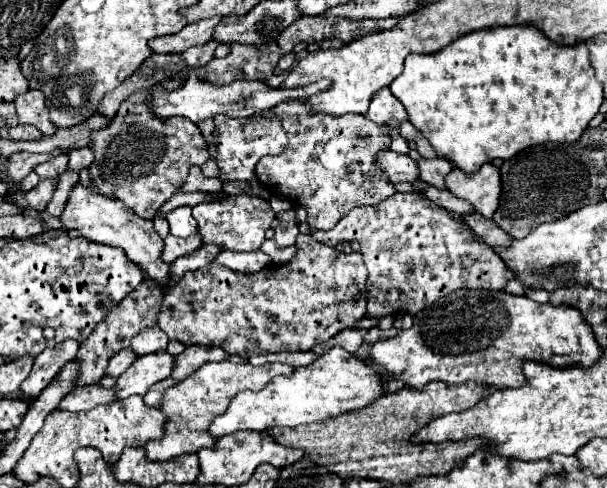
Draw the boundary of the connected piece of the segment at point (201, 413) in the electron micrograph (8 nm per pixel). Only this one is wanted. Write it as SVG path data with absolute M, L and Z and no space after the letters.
M229 360L217 364L203 364L193 376L185 378L179 386L165 392L161 410L165 412L169 422L165 424L165 436L161 440L151 440L145 446L145 450L149 452L149 460L169 460L187 452L199 452L201 448L215 448L217 438L209 436L209 426L217 416L227 410L235 394L239 394L241 390L261 390L273 376L291 376L293 370L295 368L287 364L251 366L233 364Z

